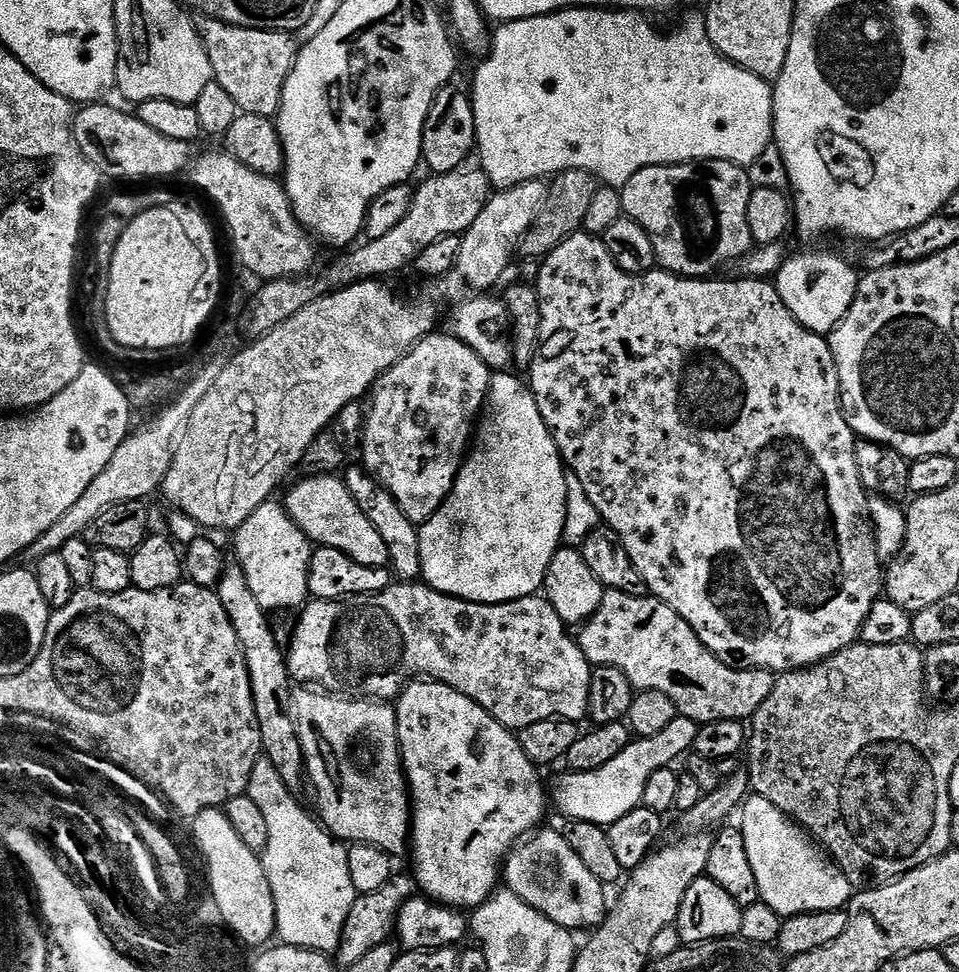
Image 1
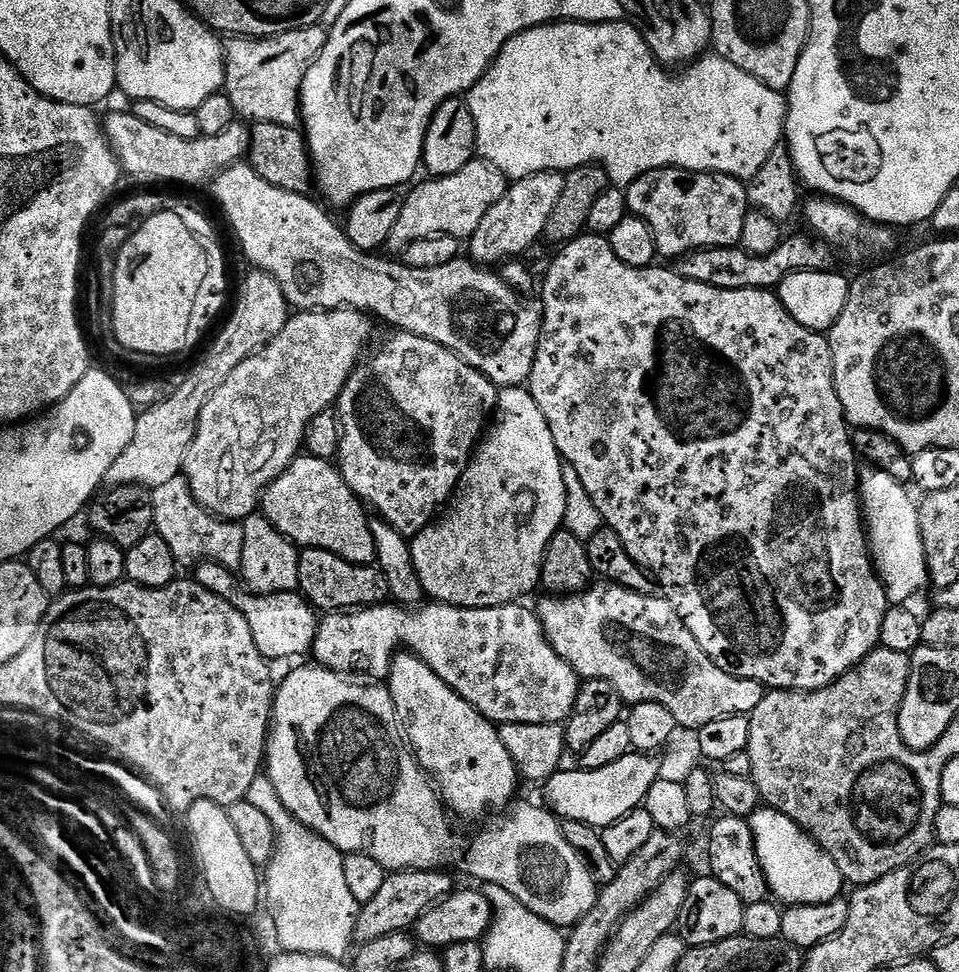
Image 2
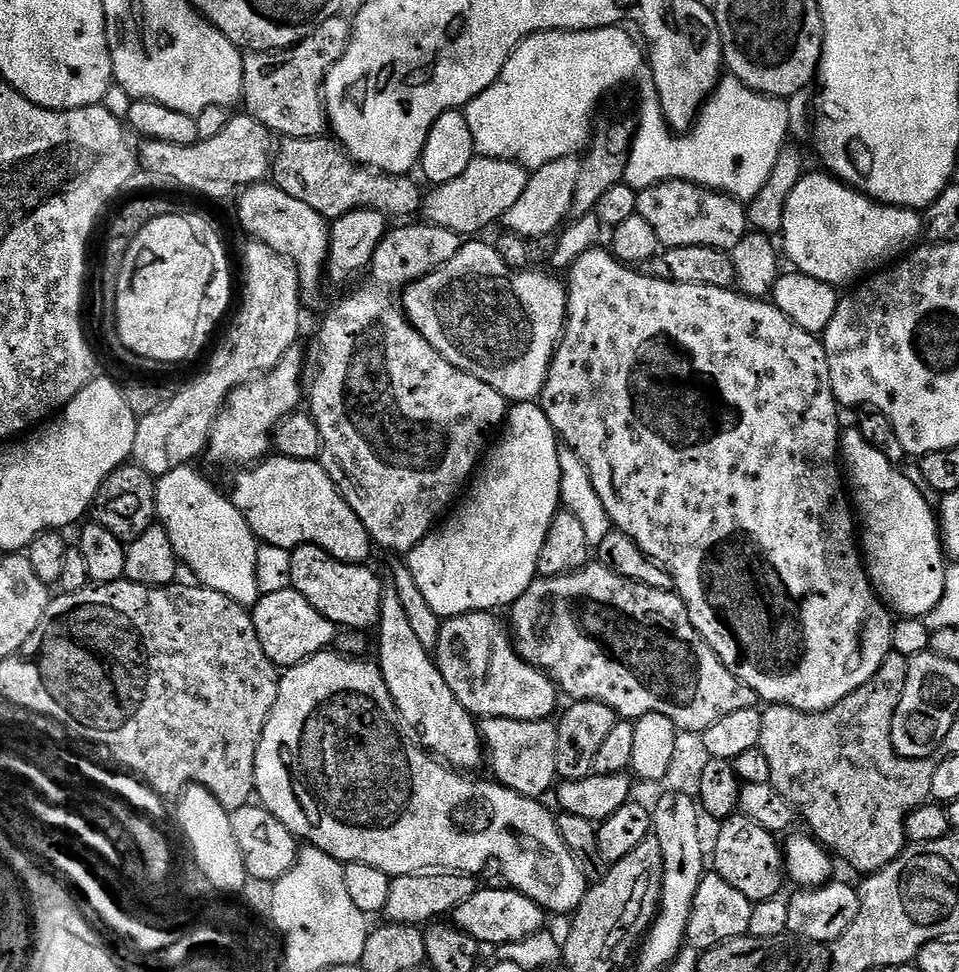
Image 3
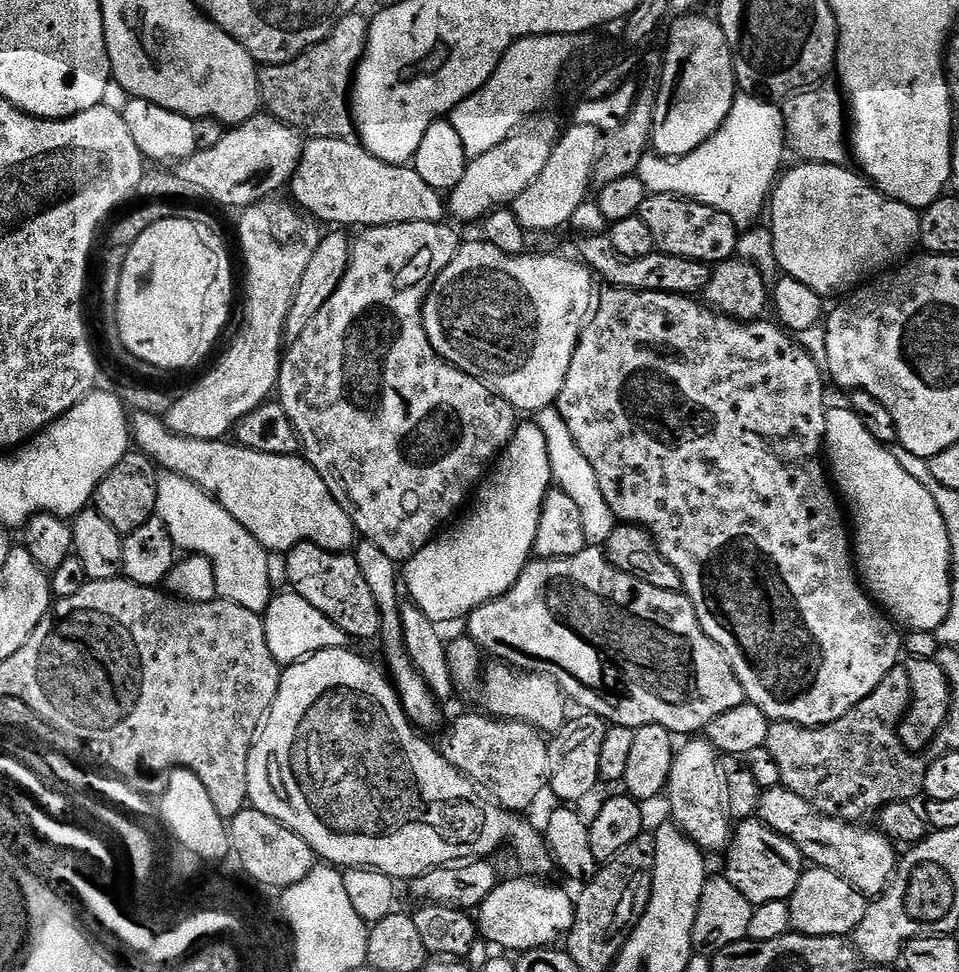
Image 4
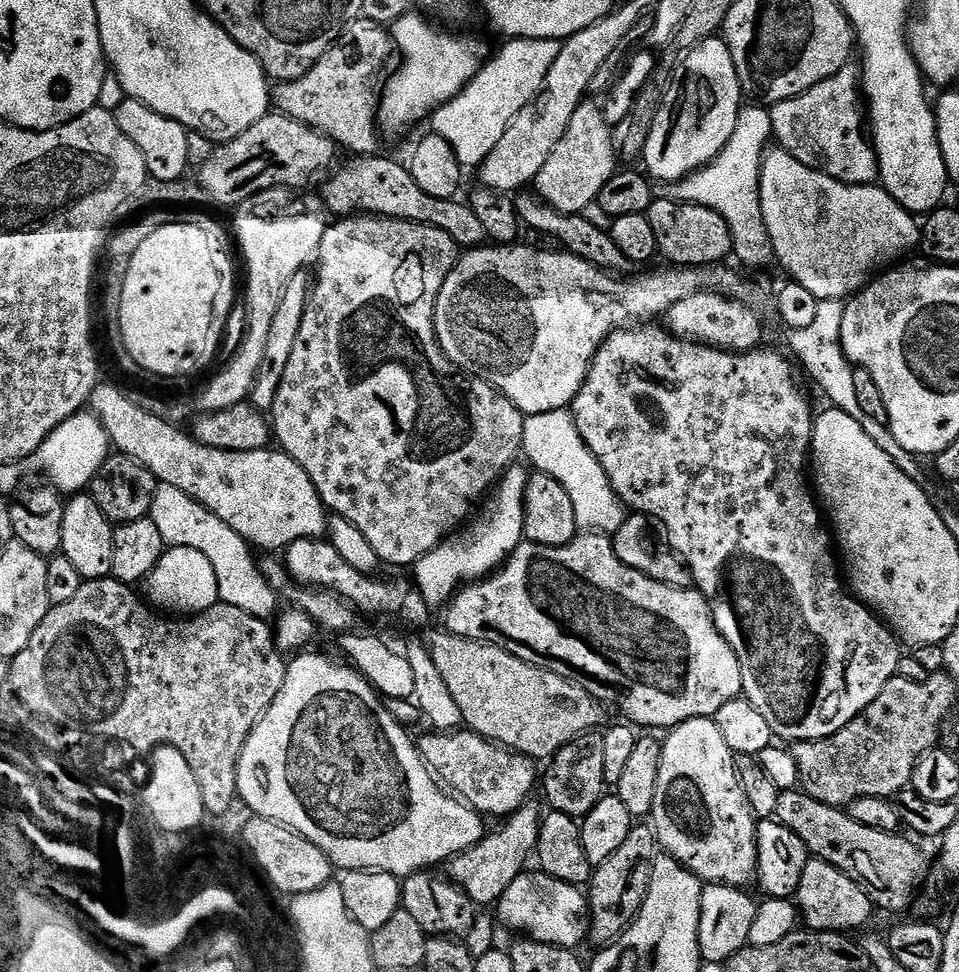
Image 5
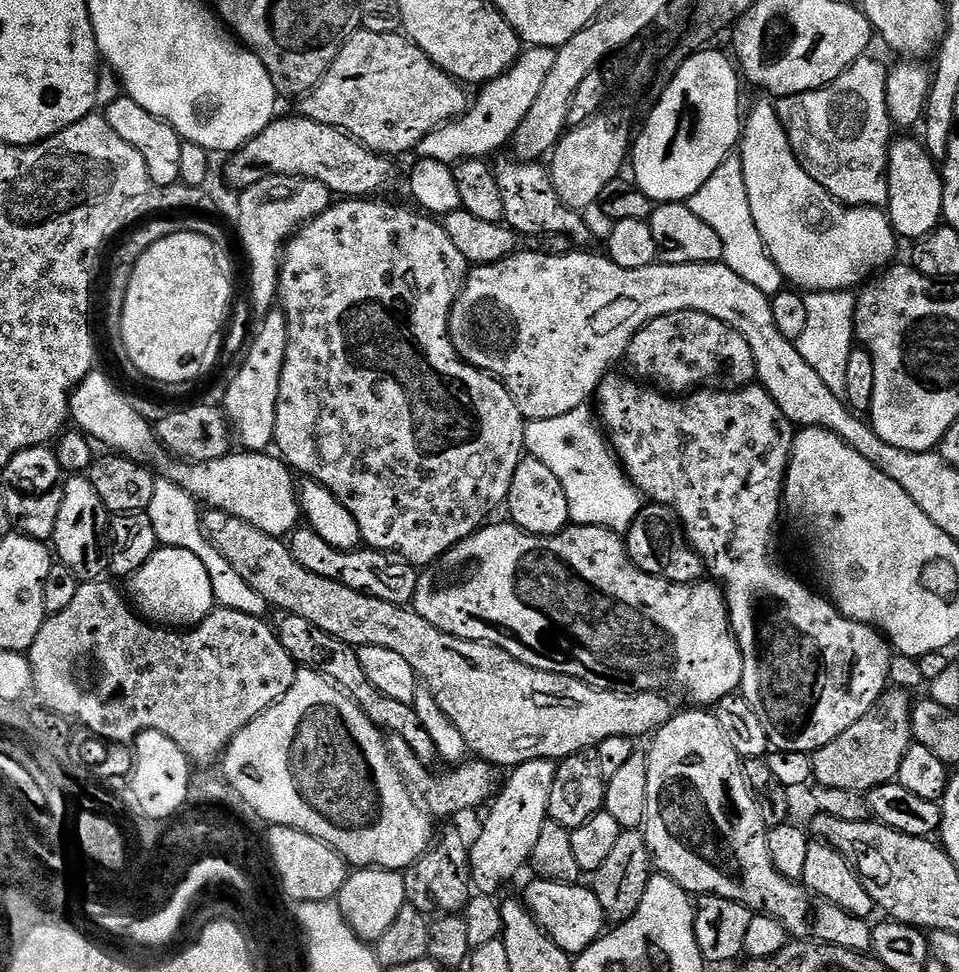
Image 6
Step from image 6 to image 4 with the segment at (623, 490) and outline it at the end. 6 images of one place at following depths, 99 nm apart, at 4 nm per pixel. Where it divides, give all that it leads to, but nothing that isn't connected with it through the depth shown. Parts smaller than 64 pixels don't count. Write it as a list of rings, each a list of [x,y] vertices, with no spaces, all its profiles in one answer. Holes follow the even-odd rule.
[[[556,407],[543,408],[535,413],[534,423],[546,437],[546,450],[550,454],[550,470],[555,487],[570,494],[570,499],[578,505],[578,510],[582,514],[582,527],[589,545],[602,546],[610,538],[618,521],[610,506],[606,506],[606,497],[602,494],[602,486],[598,486],[598,474],[594,474],[594,466],[586,462],[586,457],[582,455],[582,450],[578,450],[574,438],[570,438],[570,430]]]

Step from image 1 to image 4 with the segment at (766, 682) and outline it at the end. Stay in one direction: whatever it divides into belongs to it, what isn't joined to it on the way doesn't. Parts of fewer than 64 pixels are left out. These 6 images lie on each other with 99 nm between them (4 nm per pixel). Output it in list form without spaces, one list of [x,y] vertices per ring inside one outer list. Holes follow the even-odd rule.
[[[600,546],[586,547],[582,550],[582,554],[574,554],[574,558],[554,558],[553,560],[533,558],[529,560],[528,565],[522,570],[518,582],[514,582],[514,586],[510,586],[510,590],[506,594],[469,612],[466,617],[467,624],[467,635],[471,636],[472,640],[487,655],[489,652],[492,658],[505,664],[511,664],[513,668],[518,668],[522,672],[537,672],[539,676],[549,676],[554,682],[558,682],[558,686],[573,705],[581,704],[584,707],[581,709],[585,713],[601,716],[612,726],[626,726],[635,730],[642,726],[657,724],[666,726],[666,730],[670,730],[677,737],[688,738],[693,734],[703,733],[714,722],[714,718],[746,703],[742,682],[738,682],[726,654],[722,654],[718,645],[702,630],[702,626],[698,622],[698,614],[683,591],[658,590],[658,586],[650,586],[630,574],[622,574],[622,570],[618,570],[608,561],[603,547]]]

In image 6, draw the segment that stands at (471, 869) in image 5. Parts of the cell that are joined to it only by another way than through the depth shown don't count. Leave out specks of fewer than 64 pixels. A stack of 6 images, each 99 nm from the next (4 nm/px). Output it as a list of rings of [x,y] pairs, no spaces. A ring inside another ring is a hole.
[[[531,760],[511,769],[503,781],[502,787],[497,791],[490,807],[487,809],[488,817],[480,828],[480,833],[470,844],[468,860],[472,864],[472,883],[475,891],[480,894],[496,894],[499,888],[507,882],[511,876],[519,874],[531,861],[534,854],[534,846],[538,843],[538,837],[542,826],[548,819],[548,807],[550,806],[550,790],[554,786],[554,774],[556,764],[550,760]]]

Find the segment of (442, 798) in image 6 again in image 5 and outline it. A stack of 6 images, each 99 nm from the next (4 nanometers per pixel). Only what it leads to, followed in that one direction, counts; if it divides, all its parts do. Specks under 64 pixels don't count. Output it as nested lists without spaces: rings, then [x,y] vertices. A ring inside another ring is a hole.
[[[432,730],[429,733],[418,740],[420,757],[427,762],[428,769],[437,781],[443,782],[457,797],[463,798],[485,817],[507,818],[525,807],[529,803],[528,795],[535,788],[537,791],[538,764],[532,757],[504,748],[471,730]]]

